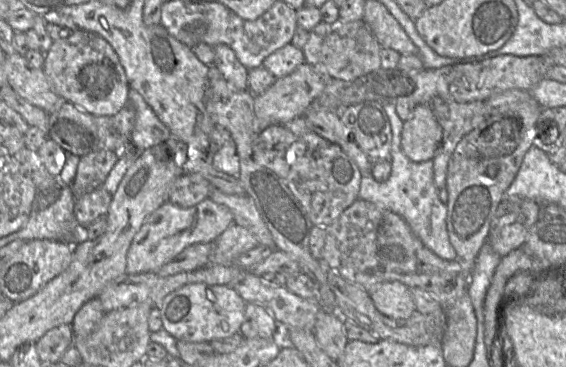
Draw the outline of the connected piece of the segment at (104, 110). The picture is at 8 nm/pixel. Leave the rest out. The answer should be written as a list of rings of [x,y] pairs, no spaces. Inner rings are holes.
[[[77,29],[68,38],[54,41],[45,53],[43,70],[57,95],[92,115],[113,116],[128,103],[130,86],[125,70],[112,46],[96,33]]]

